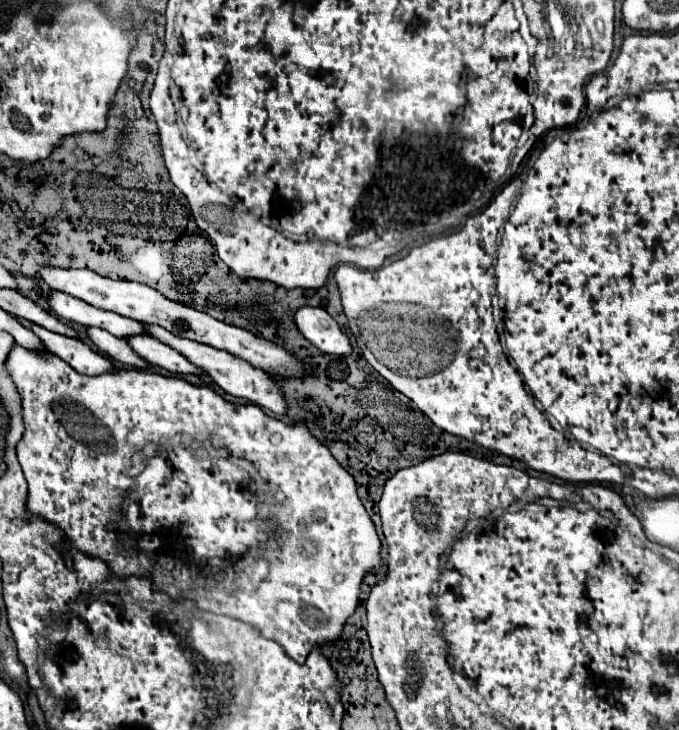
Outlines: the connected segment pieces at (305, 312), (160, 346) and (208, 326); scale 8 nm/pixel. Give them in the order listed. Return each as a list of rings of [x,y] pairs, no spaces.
[[[313,306],[297,308],[295,324],[299,332],[325,354],[351,354],[351,346],[339,324],[323,310]]]
[[[137,334],[137,336],[127,336],[127,344],[149,364],[165,368],[173,374],[203,374],[199,368],[195,368],[185,356],[181,356],[177,350],[169,348],[167,344],[147,336],[147,334]]]
[[[41,266],[39,274],[41,274],[41,280],[53,290],[67,292],[79,300],[85,300],[87,304],[91,304],[95,308],[101,308],[101,310],[111,310],[111,312],[117,312],[121,316],[127,316],[127,318],[133,318],[139,322],[159,324],[177,336],[225,350],[225,352],[229,352],[241,360],[247,360],[251,366],[257,366],[269,374],[273,372],[279,376],[303,376],[303,374],[311,372],[311,366],[305,366],[303,362],[299,362],[297,358],[287,354],[283,348],[277,348],[277,344],[267,342],[265,338],[253,336],[251,332],[247,332],[243,328],[219,322],[205,312],[199,312],[199,310],[189,308],[185,304],[173,302],[145,284],[127,282],[127,280],[111,280],[111,278],[103,278],[91,270],[73,270],[73,268],[59,268],[59,266]]]

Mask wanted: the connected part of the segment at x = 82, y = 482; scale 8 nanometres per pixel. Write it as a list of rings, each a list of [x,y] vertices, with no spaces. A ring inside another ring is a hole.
[[[17,342],[13,344],[13,348],[5,360],[5,370],[9,372],[11,380],[15,382],[17,390],[19,390],[19,396],[21,396],[21,416],[23,416],[25,432],[23,432],[21,440],[17,442],[15,452],[17,452],[17,460],[19,460],[21,468],[23,468],[25,480],[29,484],[25,510],[29,516],[39,516],[39,518],[55,524],[63,532],[63,540],[57,544],[57,550],[61,552],[61,556],[69,568],[73,566],[71,564],[71,552],[79,550],[79,552],[93,556],[93,558],[99,556],[103,562],[107,562],[109,570],[119,578],[129,578],[129,576],[151,578],[153,590],[163,590],[163,568],[165,568],[165,580],[171,582],[171,586],[177,590],[177,594],[197,602],[199,610],[229,616],[229,618],[251,624],[253,628],[259,630],[261,636],[275,640],[279,646],[283,646],[283,650],[289,658],[293,658],[295,662],[301,662],[301,664],[315,646],[321,648],[321,646],[341,638],[343,628],[347,624],[347,618],[359,606],[359,592],[361,592],[361,584],[363,584],[365,576],[381,566],[381,540],[379,540],[379,534],[375,530],[371,516],[367,514],[365,506],[361,504],[355,478],[335,460],[331,450],[319,438],[315,438],[315,434],[309,430],[305,418],[299,418],[293,424],[285,424],[273,416],[267,416],[265,410],[255,406],[255,404],[245,404],[245,406],[233,404],[233,402],[227,402],[221,394],[217,394],[209,386],[195,386],[195,384],[187,382],[185,378],[163,376],[163,374],[153,372],[153,370],[117,368],[117,372],[105,372],[99,376],[83,376],[75,368],[71,368],[67,362],[63,362],[59,356],[45,352],[45,350],[37,352],[37,350],[23,348]],[[91,428],[99,430],[99,434],[93,436]],[[181,432],[183,432],[183,437],[179,440],[175,453],[171,453],[170,460],[161,458],[161,456],[149,458],[143,472],[139,476],[135,476],[135,490],[131,490],[133,480],[127,480],[127,472],[131,472],[131,466],[133,466],[131,458],[135,456],[135,452],[139,452],[139,448],[143,448],[149,442],[159,444],[159,440],[171,440],[175,434],[181,434]],[[236,458],[251,460],[259,473],[256,472],[251,462]],[[109,520],[117,520],[119,534],[121,534],[119,540],[123,540],[123,542],[117,542],[119,546],[115,546],[115,538],[107,536],[109,534],[109,526],[107,526]],[[157,572],[161,576],[159,580],[155,576]]]

